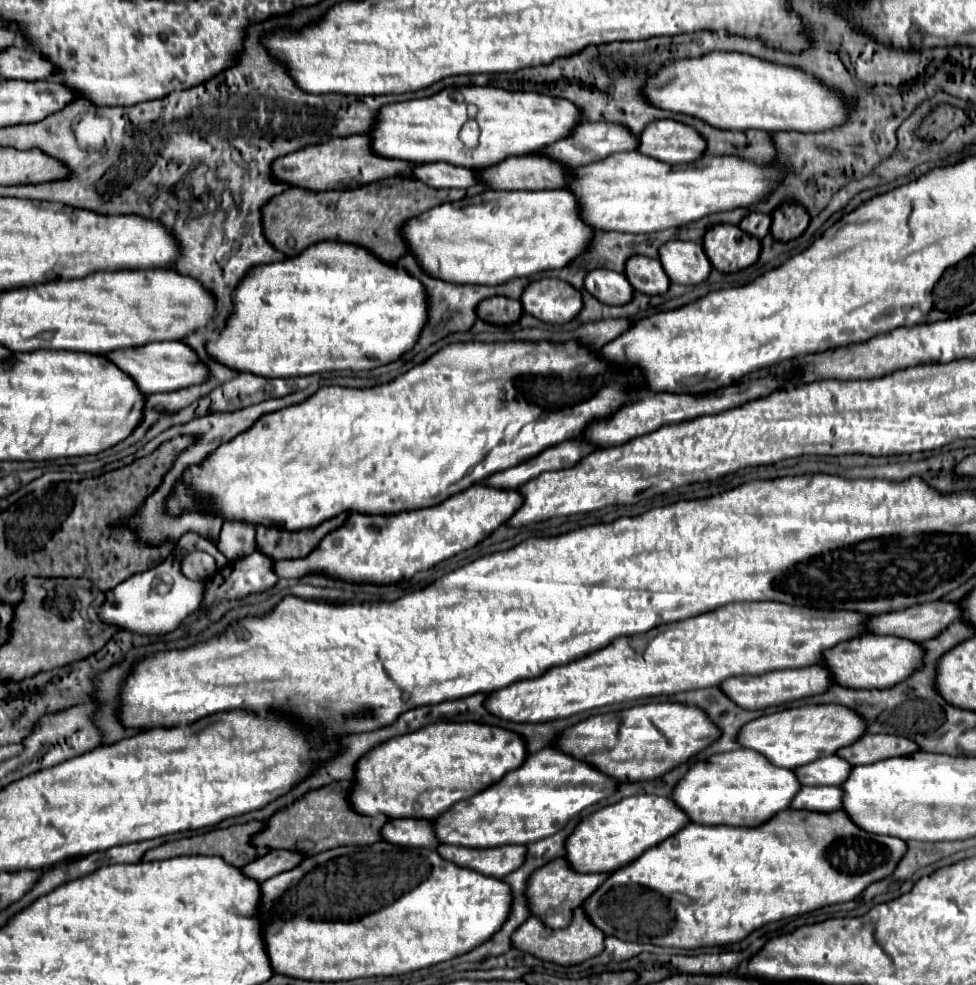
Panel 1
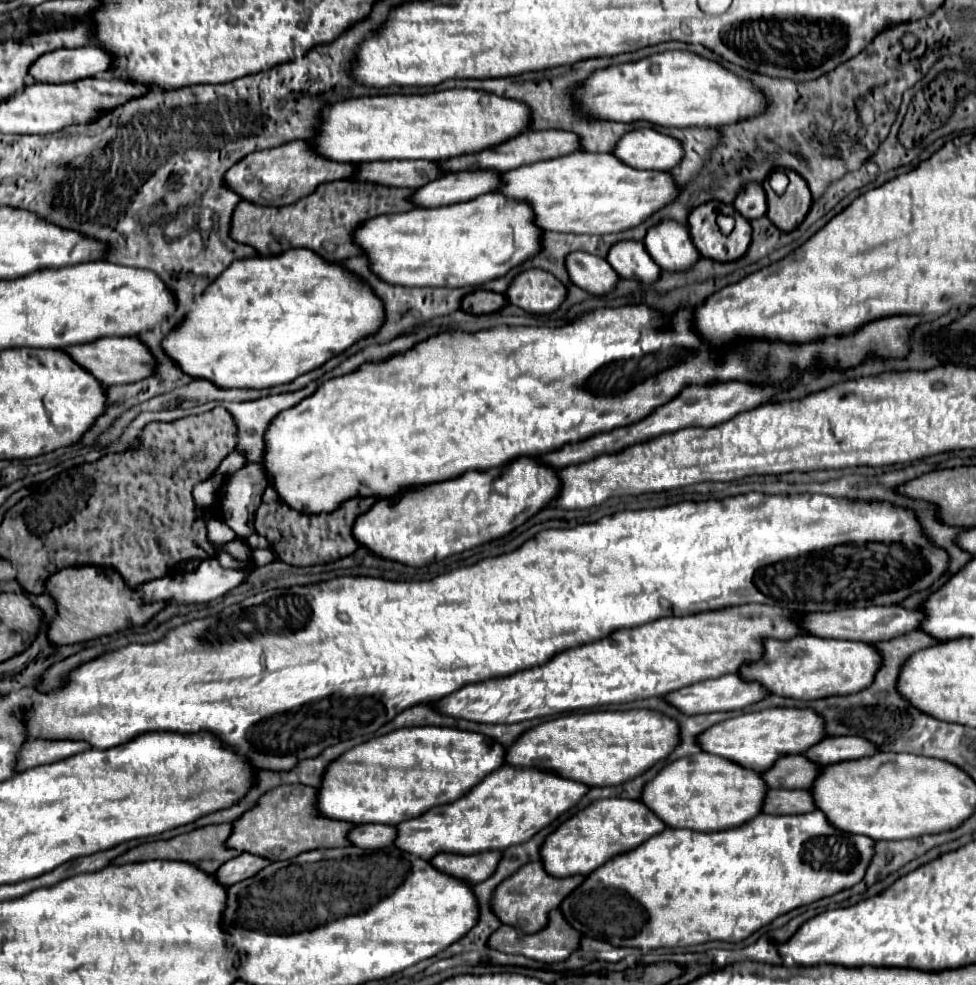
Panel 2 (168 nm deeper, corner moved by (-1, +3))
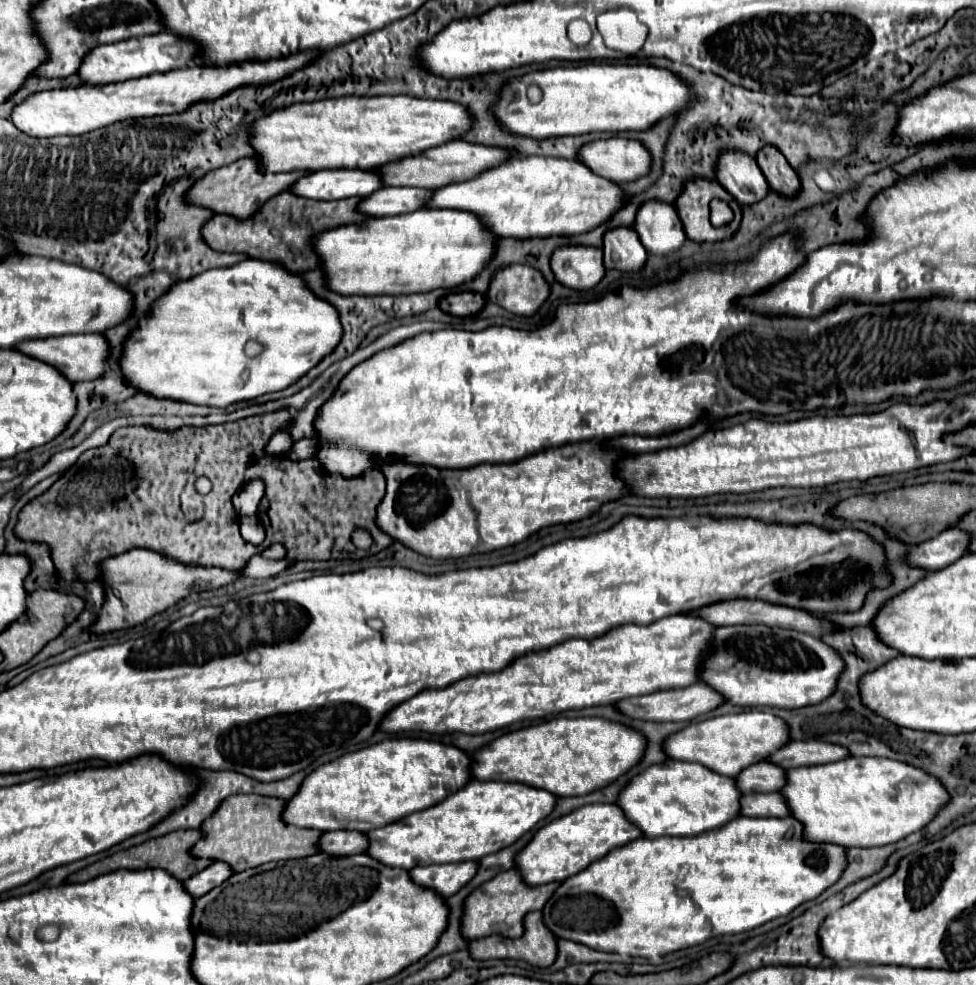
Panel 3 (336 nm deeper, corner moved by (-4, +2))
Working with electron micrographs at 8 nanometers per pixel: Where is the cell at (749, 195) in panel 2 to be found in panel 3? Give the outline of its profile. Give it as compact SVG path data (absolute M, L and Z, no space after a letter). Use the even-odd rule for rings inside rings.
M725 151L717 161L717 181L727 189L743 207L759 203L769 185L757 161L741 151Z

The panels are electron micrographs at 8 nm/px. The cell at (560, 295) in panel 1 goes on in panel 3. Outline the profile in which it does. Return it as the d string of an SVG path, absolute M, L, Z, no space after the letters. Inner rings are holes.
M509 265L493 277L487 299L511 313L533 315L547 301L549 293L551 287L541 271L529 265Z

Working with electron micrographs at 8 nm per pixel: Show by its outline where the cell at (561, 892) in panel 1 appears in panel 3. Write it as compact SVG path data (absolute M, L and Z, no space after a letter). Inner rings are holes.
M509 869L499 873L495 879L483 883L479 889L475 889L467 899L465 899L465 915L463 915L463 935L473 941L481 939L487 935L503 935L517 939L521 935L523 927L521 923L525 921L525 915L529 911L539 911L545 907L553 891L561 883L547 883L547 885L527 885L519 869Z

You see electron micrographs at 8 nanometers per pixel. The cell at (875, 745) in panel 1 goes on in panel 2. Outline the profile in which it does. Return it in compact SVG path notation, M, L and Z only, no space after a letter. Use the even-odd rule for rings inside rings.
M826 736L818 744L810 746L810 750L806 750L802 756L816 762L818 766L828 766L828 764L844 762L844 760L864 758L872 752L878 752L878 750L874 750L874 746L870 746L870 742L862 742L862 738Z

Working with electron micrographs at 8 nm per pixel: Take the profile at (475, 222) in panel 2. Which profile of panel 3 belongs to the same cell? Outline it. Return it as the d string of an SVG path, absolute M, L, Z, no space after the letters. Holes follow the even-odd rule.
M419 209L395 217L373 217L363 223L351 223L317 235L315 247L323 261L329 287L341 295L405 295L425 293L439 287L457 287L475 279L495 257L499 237L481 227L481 219L469 211L457 209Z

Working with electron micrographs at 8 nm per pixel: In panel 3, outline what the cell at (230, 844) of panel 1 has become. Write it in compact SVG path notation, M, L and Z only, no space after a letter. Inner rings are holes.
M195 829L195 831L175 831L171 835L165 835L165 837L157 837L157 839L151 839L147 843L141 843L137 847L131 847L127 851L119 851L103 861L97 861L77 873L73 873L67 881L87 881L87 879L93 879L93 877L99 877L103 873L109 873L109 871L117 871L117 869L151 869L151 867L163 867L165 871L169 871L173 877L177 877L179 881L183 879L189 879L191 875L195 875L197 871L203 871L205 867L209 867L213 861L209 859L197 859L193 857L191 853L191 847L203 837L203 831L201 829Z

